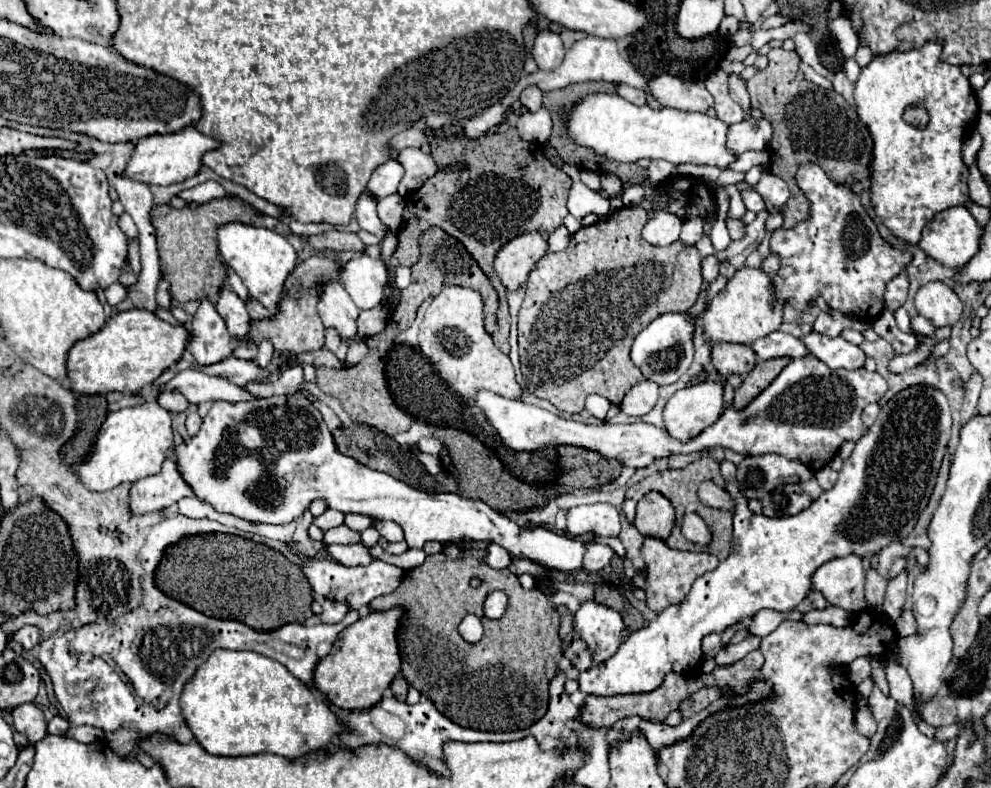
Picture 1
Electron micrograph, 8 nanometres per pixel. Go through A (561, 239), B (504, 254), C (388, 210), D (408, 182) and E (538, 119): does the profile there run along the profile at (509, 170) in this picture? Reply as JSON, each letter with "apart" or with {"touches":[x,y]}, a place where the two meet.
{"A":{"touches":[554,230]},"B":{"touches":[505,243]},"C":{"touches":[402,215]},"D":{"touches":[429,177]},"E":{"touches":[525,139]}}

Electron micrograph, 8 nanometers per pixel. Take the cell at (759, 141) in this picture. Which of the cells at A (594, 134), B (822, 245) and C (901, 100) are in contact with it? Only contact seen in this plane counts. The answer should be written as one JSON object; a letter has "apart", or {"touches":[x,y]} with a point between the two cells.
{"A":{"touches":[726,142]},"B":"apart","C":"apart"}

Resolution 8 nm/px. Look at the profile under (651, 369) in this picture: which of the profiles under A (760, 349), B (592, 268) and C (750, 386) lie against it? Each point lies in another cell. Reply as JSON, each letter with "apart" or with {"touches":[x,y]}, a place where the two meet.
{"A":"apart","B":{"touches":[640,331]},"C":"apart"}

